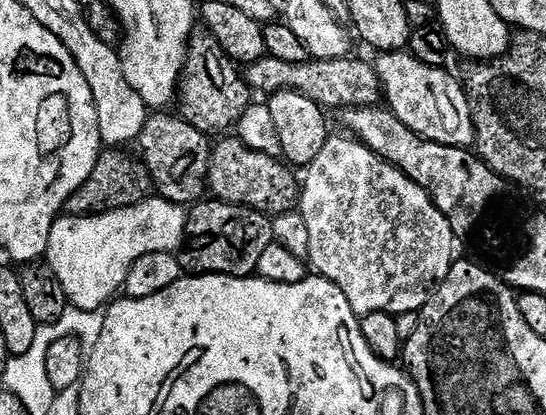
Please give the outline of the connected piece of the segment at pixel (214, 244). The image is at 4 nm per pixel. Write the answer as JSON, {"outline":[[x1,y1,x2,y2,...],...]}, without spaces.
{"outline":[[205,199,188,212,184,241,178,255,181,269,188,274,210,276,251,276,257,271,259,258,274,241,273,221,267,215,244,204]]}

